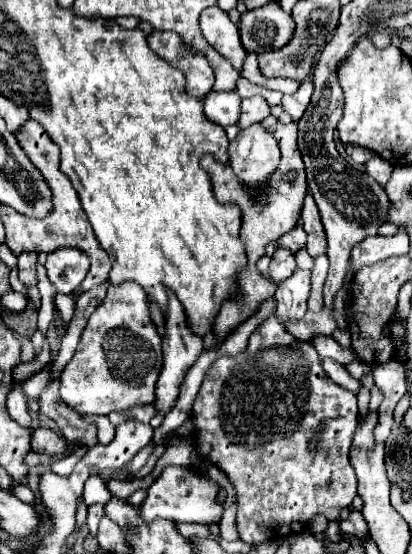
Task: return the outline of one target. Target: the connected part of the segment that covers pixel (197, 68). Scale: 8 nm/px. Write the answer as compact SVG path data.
M152 32L148 36L150 48L168 60L172 66L180 68L186 76L186 90L190 96L204 98L214 86L214 72L208 60L190 48L186 48L176 36L176 32Z

